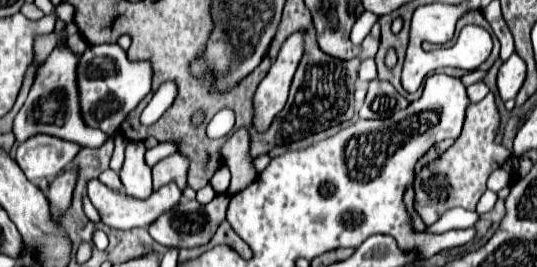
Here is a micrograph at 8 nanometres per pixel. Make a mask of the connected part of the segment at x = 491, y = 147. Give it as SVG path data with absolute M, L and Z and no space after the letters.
M488 93L480 103L468 107L468 117L464 121L462 135L456 143L444 151L438 159L424 165L412 183L414 189L414 211L420 215L426 227L436 223L448 209L464 207L474 211L478 199L486 191L486 181L492 171L502 167L512 156L504 145L496 143L500 127L500 111L494 103L494 93Z

